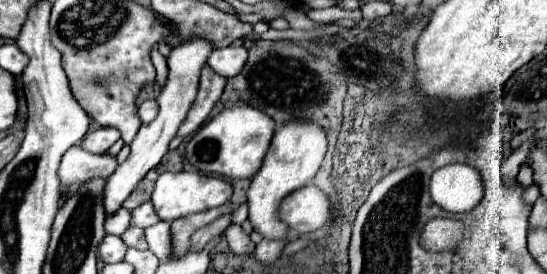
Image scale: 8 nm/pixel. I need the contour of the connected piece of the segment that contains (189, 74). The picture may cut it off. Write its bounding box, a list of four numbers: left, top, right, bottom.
[105,38,213,214]

